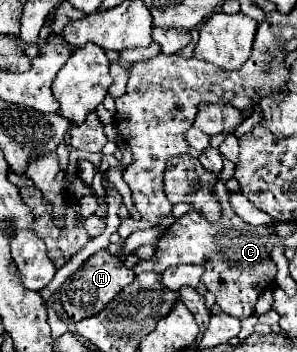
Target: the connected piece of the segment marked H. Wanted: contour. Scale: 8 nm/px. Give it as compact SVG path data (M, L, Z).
M97 251L91 255L81 269L77 269L61 287L61 303L63 309L67 311L71 321L81 321L85 317L91 317L99 313L123 287L133 283L135 273L131 269L123 267L123 261L117 255L111 255L107 251Z

